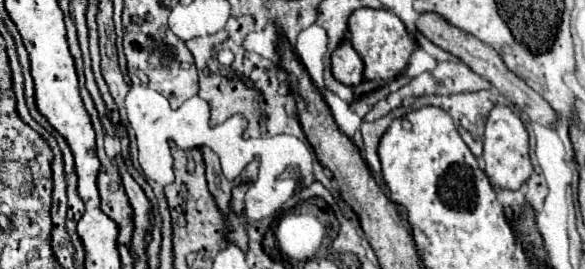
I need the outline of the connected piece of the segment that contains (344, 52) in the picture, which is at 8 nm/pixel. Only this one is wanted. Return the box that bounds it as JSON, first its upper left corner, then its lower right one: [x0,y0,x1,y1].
[331,42,363,86]

